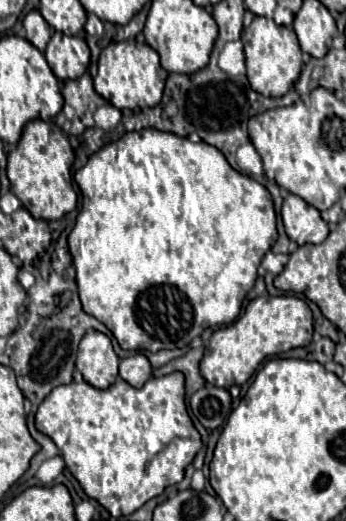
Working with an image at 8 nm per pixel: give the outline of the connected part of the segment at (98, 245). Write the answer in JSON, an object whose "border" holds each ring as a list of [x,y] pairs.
{"border":[[[154,128],[126,132],[120,140],[100,148],[96,154],[88,158],[86,166],[82,166],[74,174],[74,180],[82,192],[82,208],[72,232],[68,234],[68,248],[76,268],[76,284],[78,284],[78,292],[82,300],[82,310],[94,316],[96,320],[100,320],[114,334],[122,350],[158,352],[158,350],[188,348],[192,338],[200,336],[206,328],[218,326],[218,324],[230,324],[236,320],[246,294],[252,290],[256,282],[256,272],[264,254],[272,248],[272,244],[278,238],[274,202],[270,192],[262,184],[258,184],[254,178],[246,174],[236,172],[218,148],[206,142],[196,144],[196,142],[190,142],[188,138],[180,138],[172,132],[160,132]]]}

